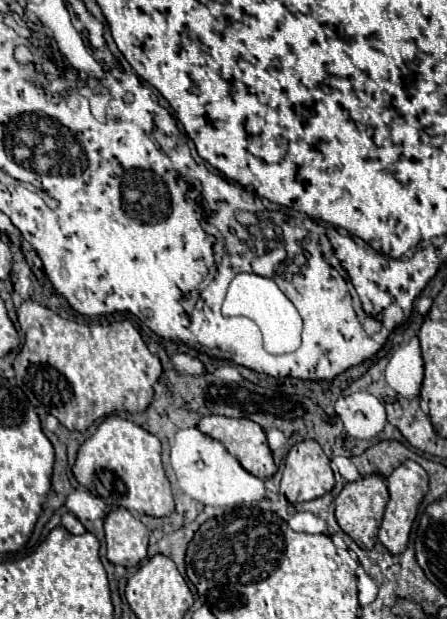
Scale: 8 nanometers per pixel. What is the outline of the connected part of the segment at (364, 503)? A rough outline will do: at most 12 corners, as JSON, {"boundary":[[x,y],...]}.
{"boundary":[[383,476],[347,482],[335,498],[337,524],[369,550],[389,492]]}

